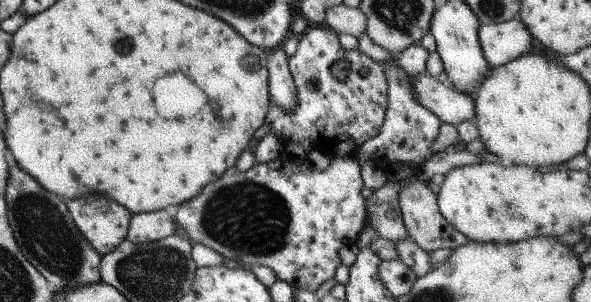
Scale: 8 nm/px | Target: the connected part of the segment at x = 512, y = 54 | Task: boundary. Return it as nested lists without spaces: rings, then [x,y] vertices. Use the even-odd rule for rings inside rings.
[[[519,18],[488,26],[480,25],[478,40],[483,57],[491,68],[538,49]]]

